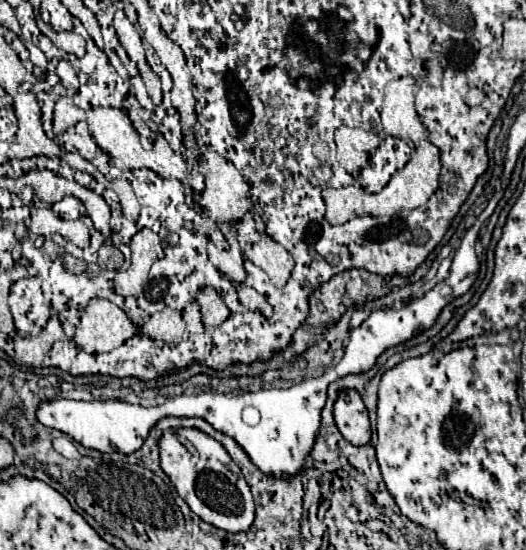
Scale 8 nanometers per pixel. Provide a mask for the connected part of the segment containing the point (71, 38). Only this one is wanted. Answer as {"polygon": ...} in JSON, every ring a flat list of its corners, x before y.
{"polygon":[[37,19,37,25,41,32,49,37,52,43,60,50,68,54,73,54,77,58,84,56,86,52,86,41,79,34,73,31,54,32,51,26,43,22,42,19]]}

